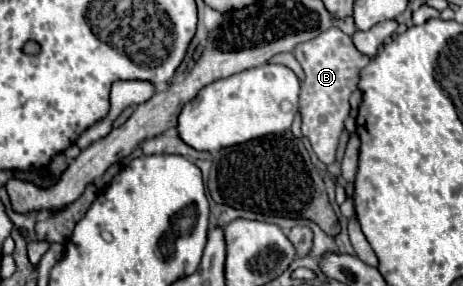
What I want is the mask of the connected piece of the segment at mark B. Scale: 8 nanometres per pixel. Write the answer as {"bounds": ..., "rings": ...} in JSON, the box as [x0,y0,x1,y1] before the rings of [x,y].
{"bounds":[294,27,368,165],"rings":[[[336,27],[320,33],[318,37],[300,43],[294,49],[306,79],[300,91],[300,111],[302,111],[302,135],[310,139],[314,153],[324,165],[334,163],[334,153],[338,147],[338,137],[344,129],[344,119],[350,113],[348,97],[356,91],[358,73],[368,65],[368,57],[358,53],[352,39]]]}

